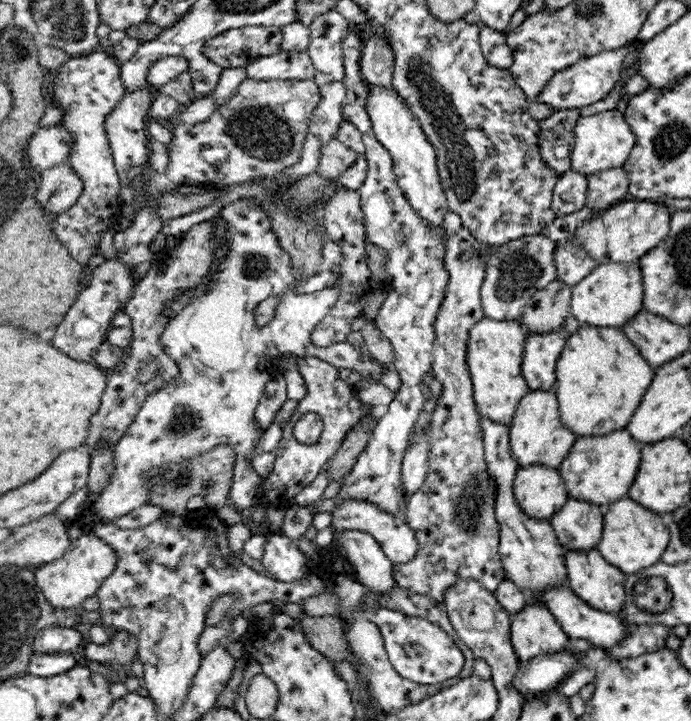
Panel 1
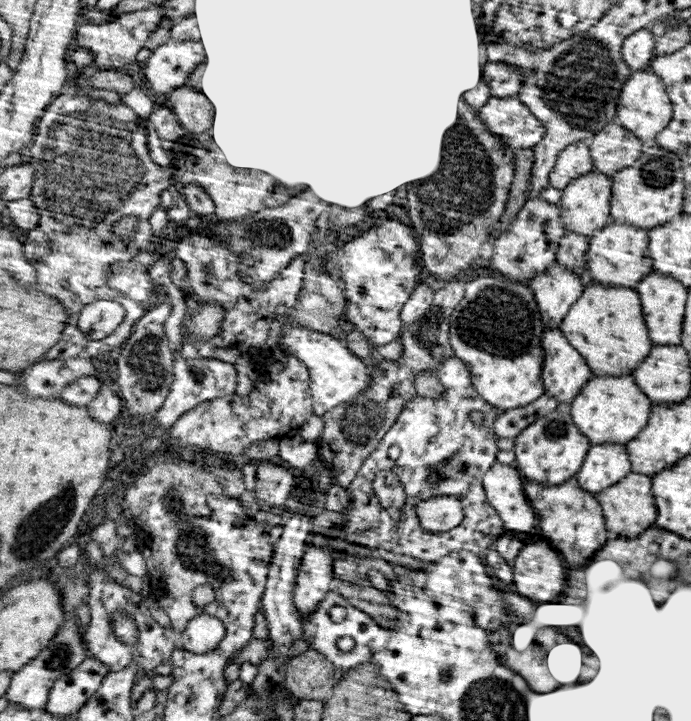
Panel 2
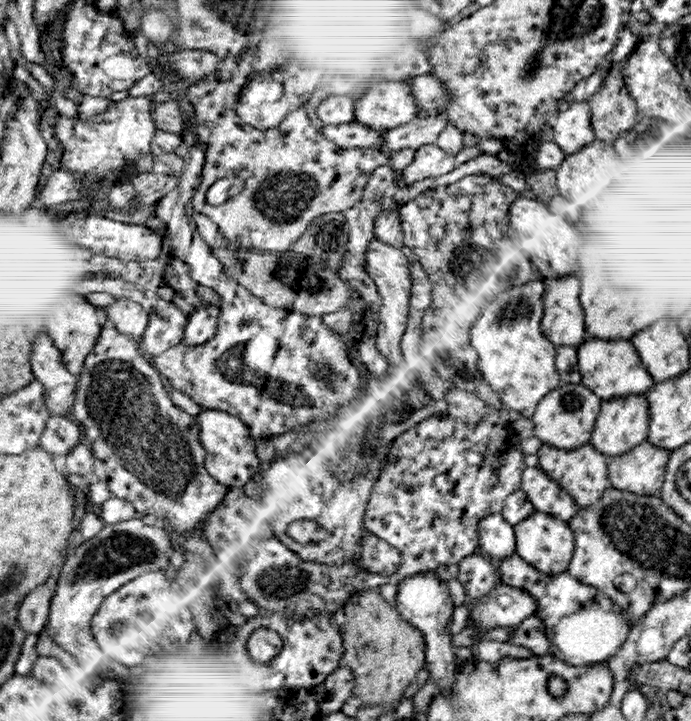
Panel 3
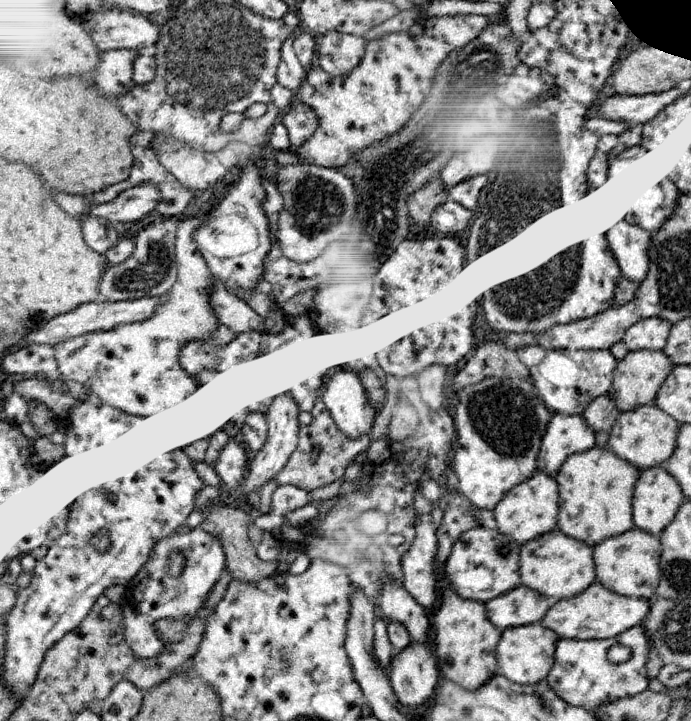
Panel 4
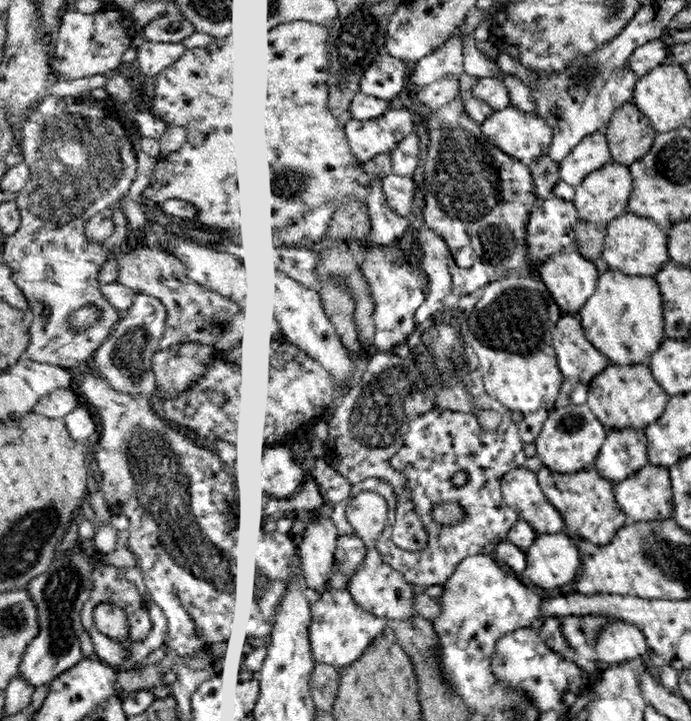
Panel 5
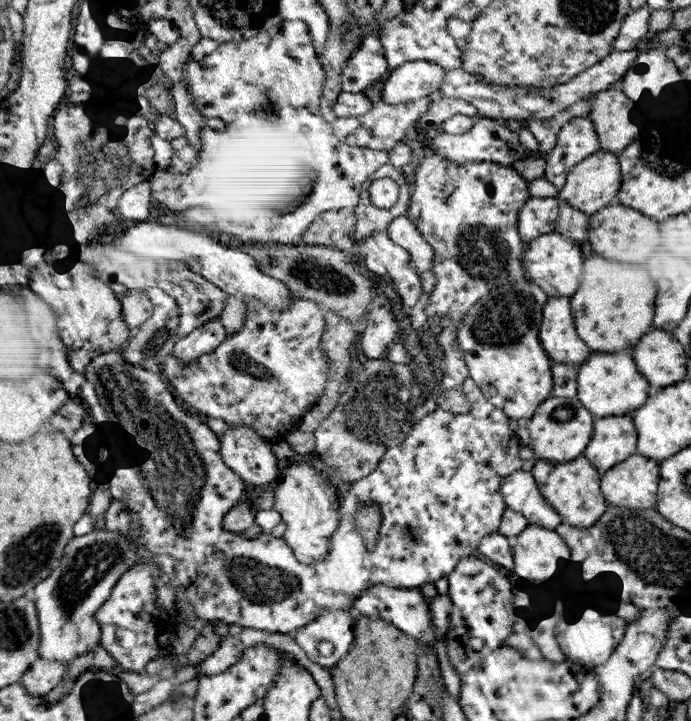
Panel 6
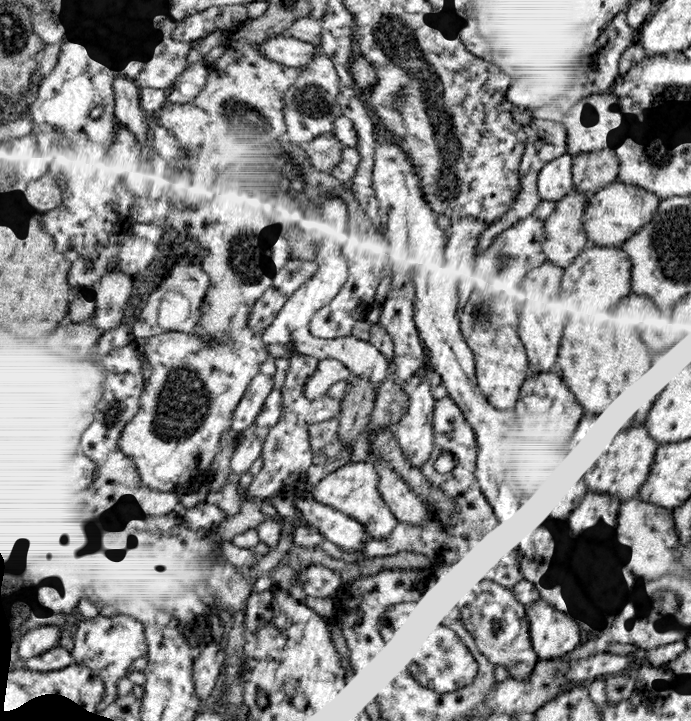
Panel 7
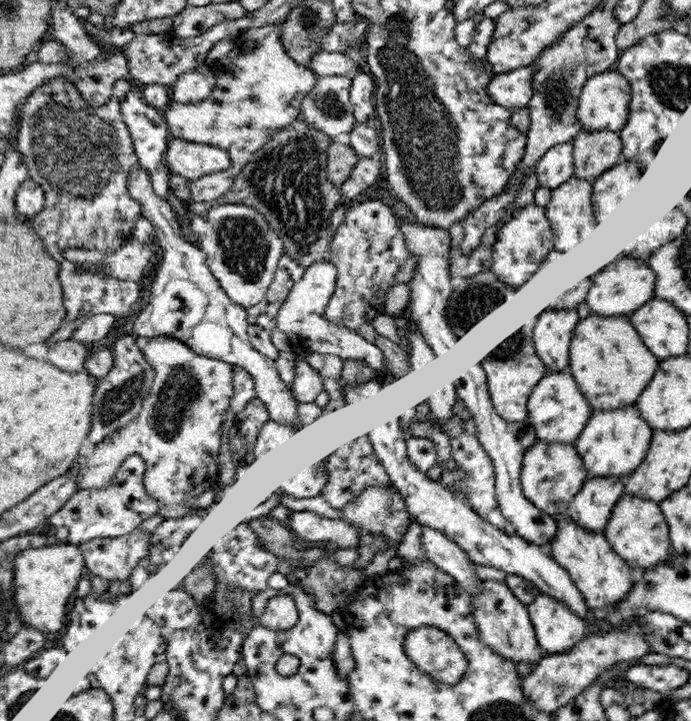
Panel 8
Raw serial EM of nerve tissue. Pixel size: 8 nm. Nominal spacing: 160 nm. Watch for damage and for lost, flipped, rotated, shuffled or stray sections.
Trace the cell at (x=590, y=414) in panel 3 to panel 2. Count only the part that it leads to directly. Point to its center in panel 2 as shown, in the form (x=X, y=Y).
(x=551, y=451)

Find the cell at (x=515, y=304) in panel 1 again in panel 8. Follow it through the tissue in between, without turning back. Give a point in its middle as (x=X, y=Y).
(x=522, y=246)

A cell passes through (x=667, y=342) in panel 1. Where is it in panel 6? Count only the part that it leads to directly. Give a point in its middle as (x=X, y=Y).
(x=677, y=280)

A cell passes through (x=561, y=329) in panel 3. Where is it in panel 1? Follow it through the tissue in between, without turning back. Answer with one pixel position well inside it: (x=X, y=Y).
(x=538, y=437)

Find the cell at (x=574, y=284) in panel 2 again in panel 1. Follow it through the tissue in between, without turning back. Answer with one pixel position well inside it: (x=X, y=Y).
(x=542, y=352)

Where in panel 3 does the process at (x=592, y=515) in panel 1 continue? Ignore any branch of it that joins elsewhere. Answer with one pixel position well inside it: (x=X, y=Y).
(x=624, y=424)

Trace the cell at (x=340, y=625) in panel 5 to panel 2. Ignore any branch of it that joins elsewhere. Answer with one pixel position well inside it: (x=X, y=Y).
(x=438, y=656)

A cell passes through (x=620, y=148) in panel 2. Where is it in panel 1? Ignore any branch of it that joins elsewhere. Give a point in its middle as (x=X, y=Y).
(x=605, y=189)

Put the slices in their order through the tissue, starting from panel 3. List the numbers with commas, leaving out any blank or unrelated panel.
3, 6, 5, 2, 4, 8, 7, 1

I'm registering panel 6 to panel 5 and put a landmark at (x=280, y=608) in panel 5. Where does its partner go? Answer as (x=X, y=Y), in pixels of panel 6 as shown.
(x=274, y=608)

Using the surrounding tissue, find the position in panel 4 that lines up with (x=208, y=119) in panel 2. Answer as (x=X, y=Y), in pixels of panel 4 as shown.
(x=338, y=71)

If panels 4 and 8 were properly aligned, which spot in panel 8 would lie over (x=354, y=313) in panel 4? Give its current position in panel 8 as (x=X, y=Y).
(x=331, y=310)

